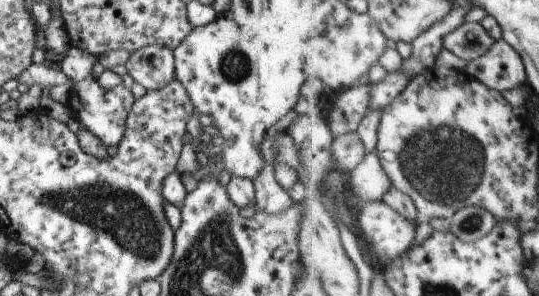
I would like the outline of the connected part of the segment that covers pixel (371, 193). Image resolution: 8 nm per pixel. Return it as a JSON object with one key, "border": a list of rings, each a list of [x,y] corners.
{"border":[[[377,149],[352,172],[352,178],[347,179],[347,182],[365,204],[385,201],[393,188],[393,181],[386,173]]]}

